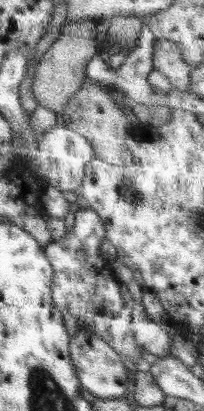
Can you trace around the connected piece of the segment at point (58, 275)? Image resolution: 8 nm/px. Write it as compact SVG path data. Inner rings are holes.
M90 207L78 209L75 213L75 221L72 231L66 233L59 240L52 240L50 244L43 248L44 254L48 257L53 270L52 279L52 300L54 306L60 312L70 312L72 316L84 321L84 327L80 330L90 331L101 336L120 356L131 366L136 360L142 360L140 348L158 357L166 356L170 353L171 340L164 325L158 325L148 313L146 313L142 303L136 303L128 292L126 283L122 283L114 277L113 269L108 260L104 260L102 253L102 242L105 238L105 228L103 220Z

